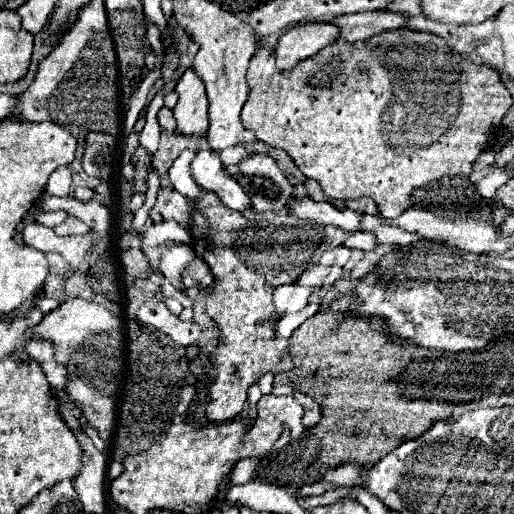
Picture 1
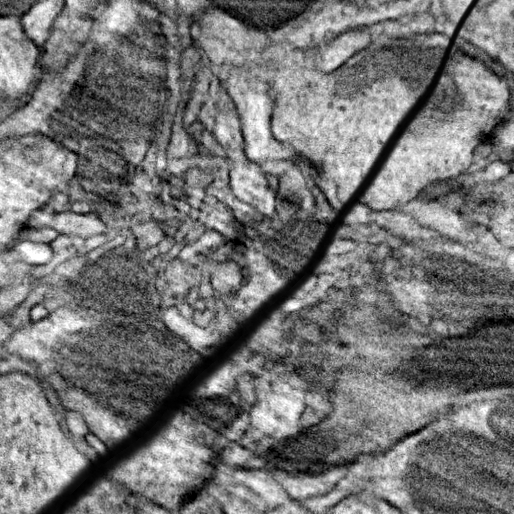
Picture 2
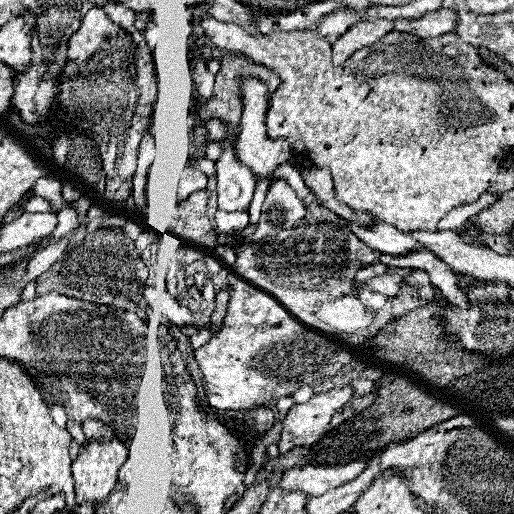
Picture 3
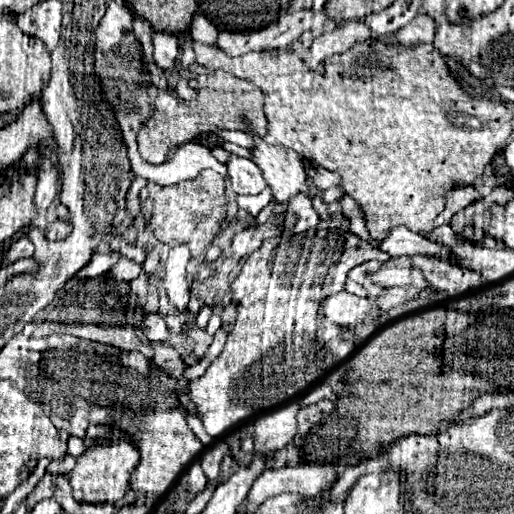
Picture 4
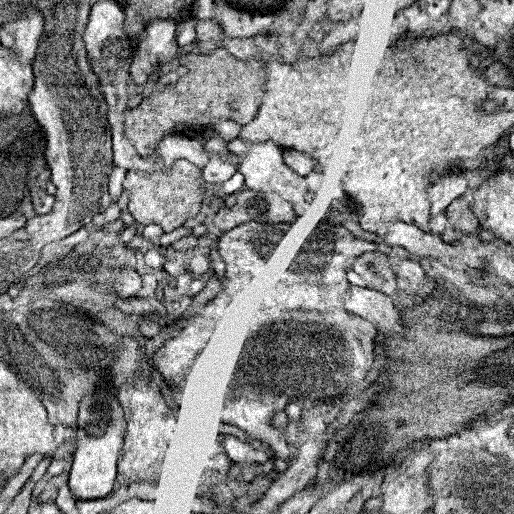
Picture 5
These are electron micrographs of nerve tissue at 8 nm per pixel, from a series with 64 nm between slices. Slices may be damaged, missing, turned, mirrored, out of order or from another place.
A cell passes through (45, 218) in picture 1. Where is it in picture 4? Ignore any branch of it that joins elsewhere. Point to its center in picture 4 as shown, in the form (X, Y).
(23, 249)

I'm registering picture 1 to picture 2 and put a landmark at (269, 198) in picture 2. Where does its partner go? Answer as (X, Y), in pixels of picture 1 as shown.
(238, 191)

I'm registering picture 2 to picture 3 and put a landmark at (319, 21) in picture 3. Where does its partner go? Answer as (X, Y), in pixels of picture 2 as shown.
(309, 32)

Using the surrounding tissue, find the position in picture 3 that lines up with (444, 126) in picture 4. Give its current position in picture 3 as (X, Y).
(460, 119)

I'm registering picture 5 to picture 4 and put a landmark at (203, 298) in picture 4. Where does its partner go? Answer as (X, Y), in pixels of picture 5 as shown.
(179, 263)

